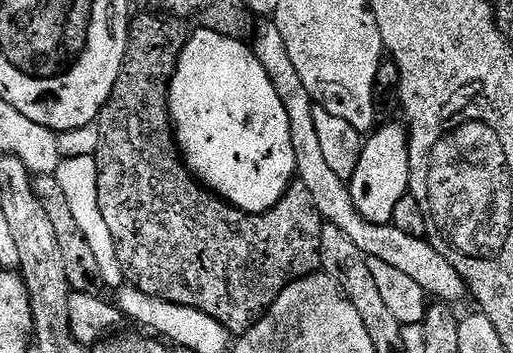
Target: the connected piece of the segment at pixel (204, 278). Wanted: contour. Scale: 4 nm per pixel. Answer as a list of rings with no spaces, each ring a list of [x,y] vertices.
[[[161,17],[132,18],[129,27],[129,42],[125,48],[125,58],[119,71],[119,79],[115,79],[115,87],[111,87],[111,95],[107,103],[101,108],[101,114],[95,122],[101,138],[95,154],[97,163],[97,198],[99,211],[103,215],[103,223],[107,223],[107,231],[111,231],[111,239],[117,248],[117,259],[121,268],[122,278],[130,286],[146,293],[149,297],[158,297],[159,300],[169,301],[171,304],[186,305],[188,308],[198,309],[213,317],[221,324],[230,335],[243,335],[256,321],[264,317],[267,310],[273,306],[275,299],[293,281],[308,279],[321,269],[321,227],[323,218],[311,199],[311,191],[300,183],[290,184],[289,190],[279,199],[274,209],[256,215],[243,215],[241,210],[234,209],[232,205],[221,200],[210,190],[202,187],[197,178],[189,172],[178,148],[169,120],[169,83],[177,69],[177,60],[183,51],[187,40],[187,33],[181,30],[182,22],[177,19]]]

